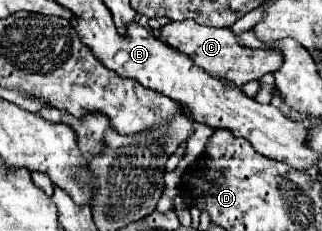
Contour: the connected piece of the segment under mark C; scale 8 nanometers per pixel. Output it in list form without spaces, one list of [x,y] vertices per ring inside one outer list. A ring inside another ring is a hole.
[[[193,19],[183,21],[169,21],[161,27],[161,41],[169,43],[173,49],[189,55],[195,65],[207,71],[213,77],[229,79],[237,87],[257,81],[267,73],[275,73],[283,63],[283,53],[279,49],[249,49],[237,41],[237,35],[229,27],[205,27],[197,25]]]

